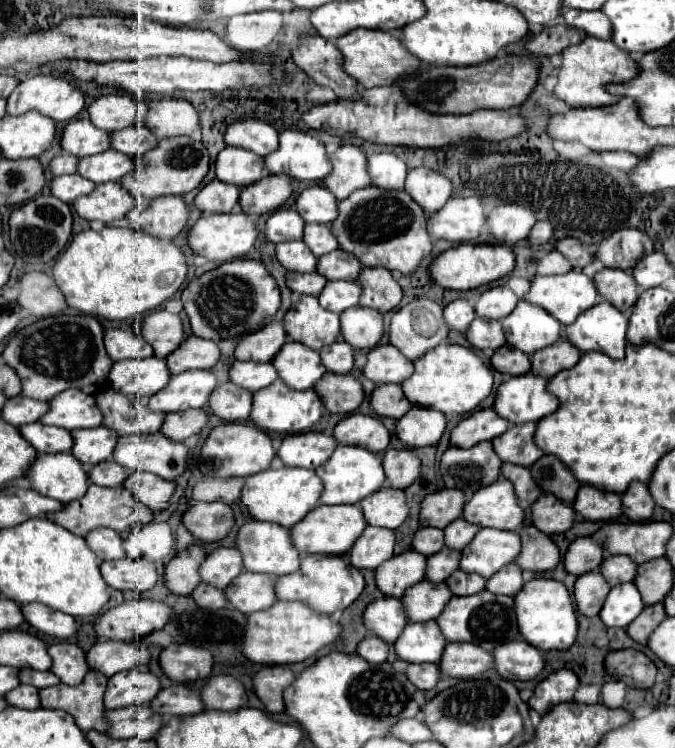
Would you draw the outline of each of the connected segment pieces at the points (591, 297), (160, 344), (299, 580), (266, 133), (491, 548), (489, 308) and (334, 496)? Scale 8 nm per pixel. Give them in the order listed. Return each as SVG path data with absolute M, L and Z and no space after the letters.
M571 270L557 276L535 276L525 300L539 304L561 324L569 326L577 316L589 310L599 300L593 278L581 270Z
M167 310L151 312L141 321L140 335L153 346L157 358L167 358L185 340L185 330L179 314Z
M305 556L301 568L293 574L279 576L275 582L279 600L303 600L317 612L333 614L353 604L365 588L363 572L349 564L349 556Z
M237 120L229 124L225 134L225 142L229 146L239 146L259 156L267 156L269 152L275 152L277 140L279 140L279 132L263 120Z
M481 528L471 546L463 550L461 570L491 578L505 564L515 562L521 552L521 536L517 532Z
M497 286L481 294L479 302L475 304L475 312L477 316L489 318L489 320L501 320L513 312L513 308L517 306L517 300L519 298L509 288Z
M341 444L333 452L329 462L323 464L321 468L317 468L315 472L321 476L321 480L325 484L325 492L321 496L323 504L359 504L365 496L371 496L373 492L381 490L387 480L377 454L373 454L365 448L341 446Z

